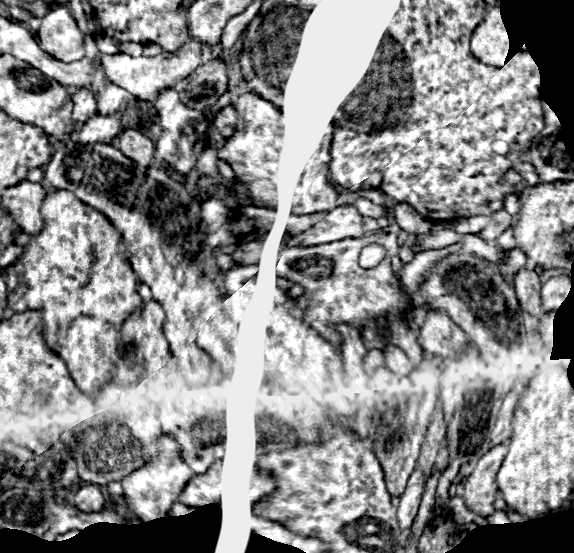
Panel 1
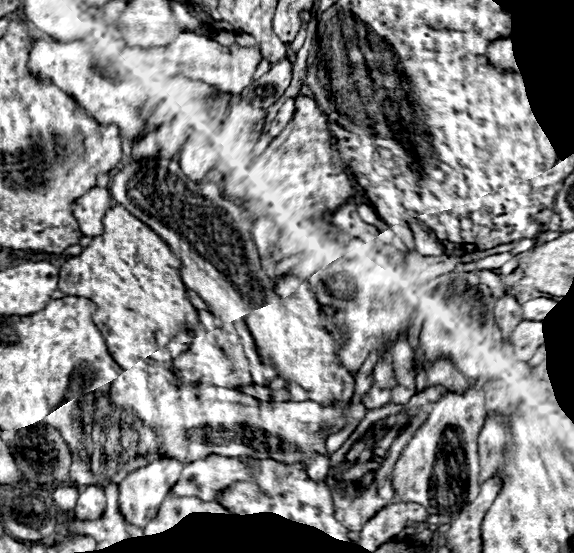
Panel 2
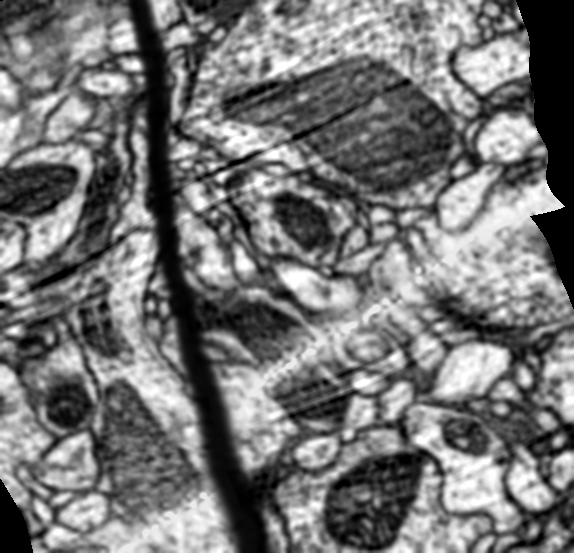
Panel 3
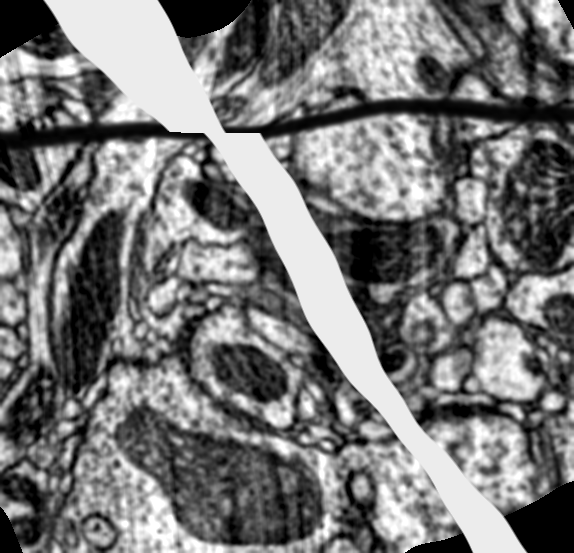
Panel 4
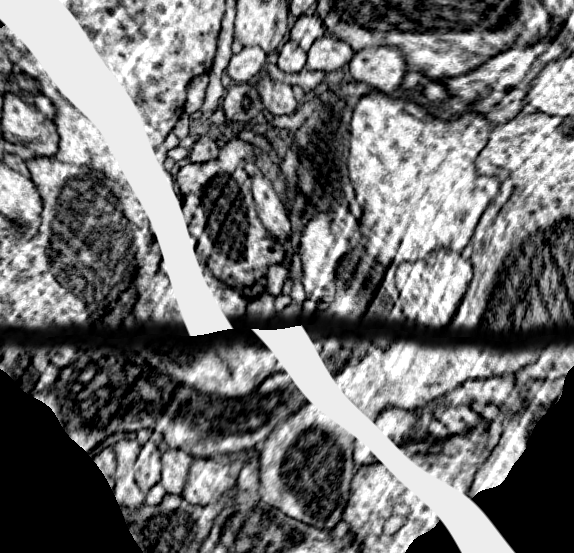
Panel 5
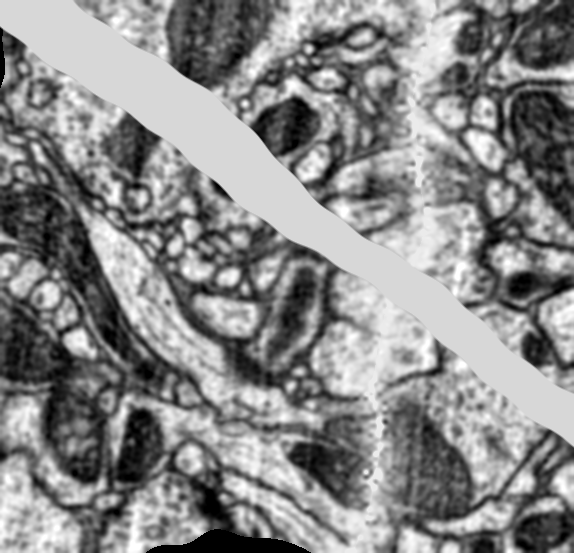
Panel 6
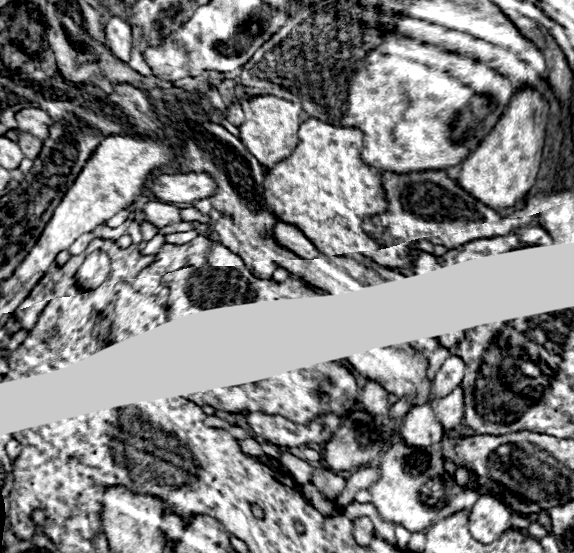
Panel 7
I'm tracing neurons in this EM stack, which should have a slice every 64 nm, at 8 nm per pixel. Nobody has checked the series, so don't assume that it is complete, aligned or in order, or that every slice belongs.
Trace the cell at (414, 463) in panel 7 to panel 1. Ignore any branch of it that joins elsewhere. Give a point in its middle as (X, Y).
(60, 36)

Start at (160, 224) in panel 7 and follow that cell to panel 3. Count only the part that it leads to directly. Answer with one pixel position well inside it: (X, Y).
(192, 189)

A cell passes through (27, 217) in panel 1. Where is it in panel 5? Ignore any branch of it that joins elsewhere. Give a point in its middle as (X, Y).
(377, 67)

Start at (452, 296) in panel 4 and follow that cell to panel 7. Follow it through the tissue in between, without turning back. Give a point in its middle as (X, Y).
(419, 424)

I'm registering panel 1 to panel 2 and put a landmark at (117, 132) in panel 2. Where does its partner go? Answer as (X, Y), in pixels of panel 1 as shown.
(42, 128)

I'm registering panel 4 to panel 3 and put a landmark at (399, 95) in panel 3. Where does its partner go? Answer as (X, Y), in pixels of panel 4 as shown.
(248, 528)

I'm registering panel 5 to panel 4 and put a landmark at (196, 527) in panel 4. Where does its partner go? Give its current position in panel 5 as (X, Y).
(56, 268)

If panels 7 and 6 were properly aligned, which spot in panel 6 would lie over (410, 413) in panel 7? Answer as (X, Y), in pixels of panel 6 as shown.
(443, 124)

